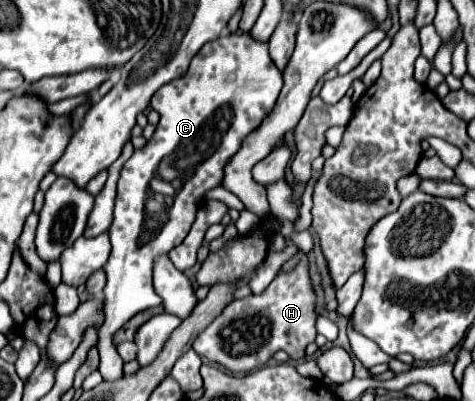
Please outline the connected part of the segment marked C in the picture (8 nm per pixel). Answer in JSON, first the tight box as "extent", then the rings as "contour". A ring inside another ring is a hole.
{"extent":[97,32,283,380],"contour":[[[241,32],[241,34],[219,36],[207,42],[197,52],[197,56],[193,56],[185,76],[171,80],[169,84],[165,84],[153,94],[151,108],[159,112],[155,134],[145,142],[143,148],[135,148],[133,156],[125,162],[117,182],[113,222],[107,230],[111,240],[111,256],[103,266],[107,276],[107,284],[103,288],[105,320],[99,328],[99,344],[97,344],[101,356],[99,372],[103,374],[103,380],[117,380],[119,376],[123,376],[123,360],[113,344],[115,332],[125,322],[129,322],[137,312],[161,304],[151,284],[151,268],[155,256],[173,250],[177,244],[185,240],[195,220],[195,212],[199,210],[199,206],[203,206],[205,192],[221,186],[223,168],[239,152],[245,138],[255,128],[261,126],[263,116],[267,116],[267,112],[273,110],[281,88],[283,88],[283,78],[267,52],[267,42],[255,40],[251,32]]]}

